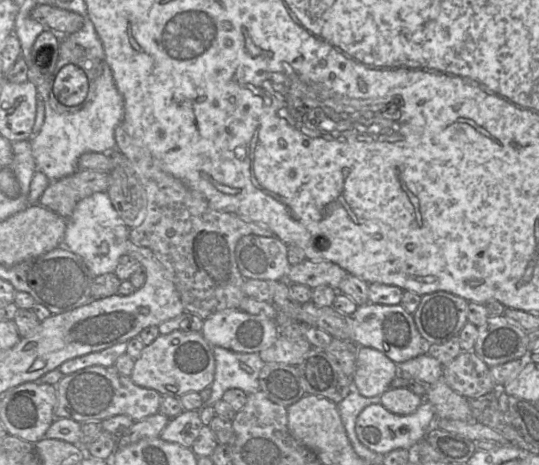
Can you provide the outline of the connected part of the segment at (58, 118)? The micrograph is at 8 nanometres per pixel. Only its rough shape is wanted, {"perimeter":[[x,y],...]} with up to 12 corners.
{"perimeter":[[109,64],[84,108],[54,110],[30,141],[50,182],[76,173],[84,153],[117,149],[125,104]]}

